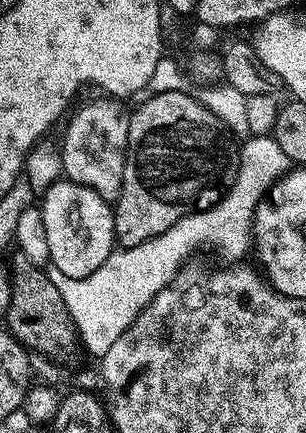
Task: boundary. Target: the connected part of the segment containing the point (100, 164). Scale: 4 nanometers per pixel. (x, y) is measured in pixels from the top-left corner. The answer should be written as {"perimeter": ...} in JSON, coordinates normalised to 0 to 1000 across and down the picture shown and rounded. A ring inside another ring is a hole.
{"perimeter":[[[333,229],[346,231],[294,231],[271,249],[245,247],[242,270],[235,259],[212,279],[216,307],[196,316],[203,395],[229,420],[288,430],[294,439],[314,439],[327,457],[373,467],[405,430],[428,252],[408,249],[395,229]],[[281,314],[346,314],[346,333],[281,333]]]}

